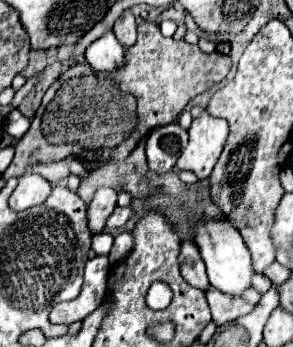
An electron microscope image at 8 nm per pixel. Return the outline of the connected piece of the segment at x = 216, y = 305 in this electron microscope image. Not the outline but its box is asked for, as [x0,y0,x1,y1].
[206,286,260,326]

